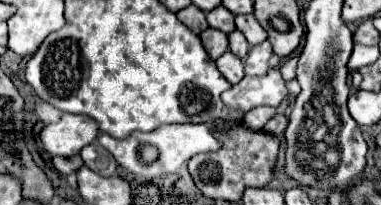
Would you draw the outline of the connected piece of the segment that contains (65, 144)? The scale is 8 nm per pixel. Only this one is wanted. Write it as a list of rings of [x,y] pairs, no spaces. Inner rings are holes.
[[[62,114],[60,122],[44,126],[40,132],[44,148],[54,156],[74,156],[98,136],[98,124],[90,116]]]

